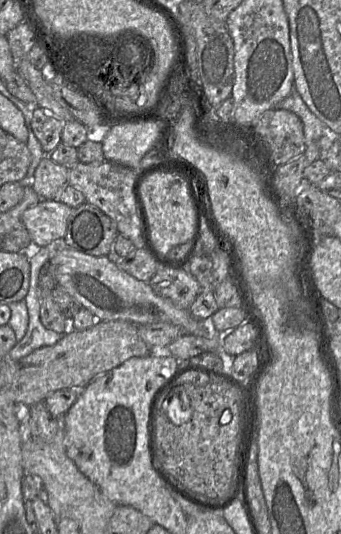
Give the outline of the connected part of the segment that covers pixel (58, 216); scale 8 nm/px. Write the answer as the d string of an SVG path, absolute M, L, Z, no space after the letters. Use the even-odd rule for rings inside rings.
M41 200L24 211L21 221L32 242L45 247L56 239L64 238L72 210L72 207L58 200Z

